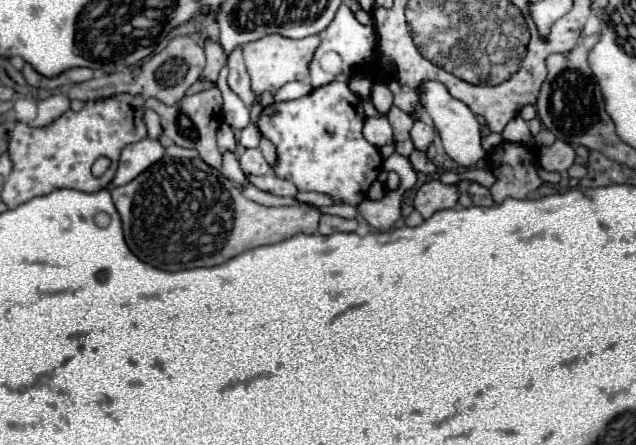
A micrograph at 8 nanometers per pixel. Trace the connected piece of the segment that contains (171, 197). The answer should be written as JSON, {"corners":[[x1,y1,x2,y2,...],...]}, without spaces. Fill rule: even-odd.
{"corners":[[163,156,159,162,149,166,129,184,113,188,111,196,121,216,123,234,129,250,139,260,167,272,219,266,245,250,265,244,275,244,297,234,315,234,321,218,321,212,307,204,267,208,253,200,247,200,231,180,227,180,219,170,207,166,201,158,179,160,179,158]]}

